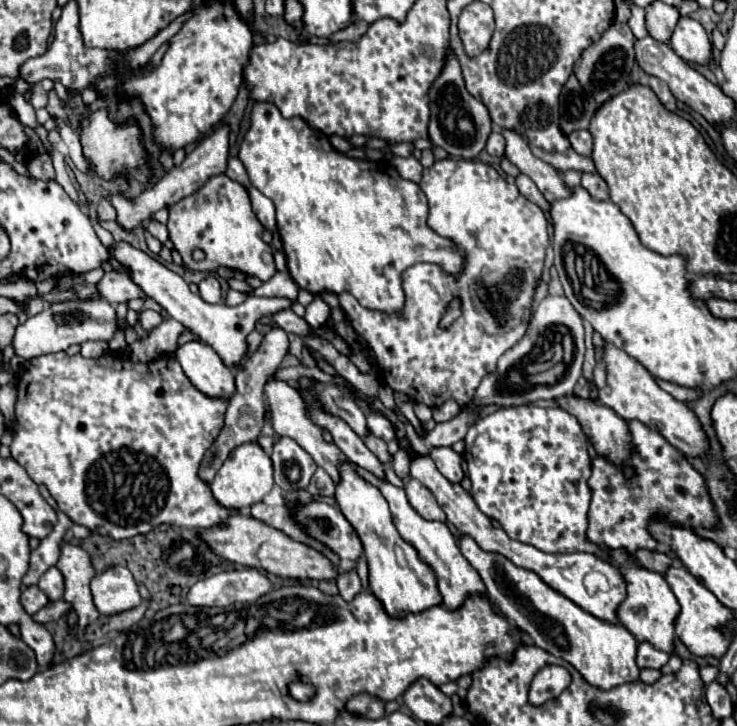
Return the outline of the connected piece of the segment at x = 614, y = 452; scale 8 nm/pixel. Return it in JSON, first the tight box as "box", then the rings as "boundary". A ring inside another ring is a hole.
{"box":[557,396,633,464],"boundary":[[[563,396],[557,400],[557,404],[579,420],[597,454],[609,458],[615,464],[621,464],[631,456],[633,446],[627,424],[611,408],[593,400],[579,400],[573,396]]]}

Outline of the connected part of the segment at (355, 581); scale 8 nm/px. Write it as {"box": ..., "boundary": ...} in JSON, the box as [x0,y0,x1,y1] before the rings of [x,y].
{"box":[337,570,363,600],"boundary":[[[347,570],[347,572],[341,572],[339,578],[337,578],[337,586],[339,586],[339,594],[343,600],[353,600],[355,594],[359,594],[363,590],[361,586],[361,580],[357,576],[357,570]]]}

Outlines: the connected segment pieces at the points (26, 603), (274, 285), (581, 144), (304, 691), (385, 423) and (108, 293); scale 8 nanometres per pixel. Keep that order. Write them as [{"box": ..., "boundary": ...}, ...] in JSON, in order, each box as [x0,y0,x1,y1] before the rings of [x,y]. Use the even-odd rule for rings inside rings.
[{"box":[21,586,49,614],"boundary":[[[29,586],[23,594],[21,594],[21,606],[25,608],[27,614],[35,614],[39,608],[43,608],[49,602],[49,598],[39,590],[39,586]]]},{"box":[247,272,299,300],"boundary":[[[277,272],[269,282],[261,284],[259,288],[255,288],[255,290],[251,290],[251,292],[247,292],[247,294],[267,296],[267,298],[271,298],[271,296],[285,296],[285,298],[295,300],[295,298],[297,298],[297,292],[299,292],[299,288],[297,288],[297,284],[291,280],[289,272]]]},{"box":[569,130,593,156],"boundary":[[[577,130],[577,132],[571,132],[569,134],[569,142],[571,142],[571,148],[575,152],[579,152],[581,156],[591,156],[591,150],[593,150],[593,138],[589,134],[589,130]]]},{"box":[289,682,313,702],"boundary":[[[291,682],[289,684],[289,692],[295,700],[301,700],[301,702],[307,702],[311,696],[313,696],[313,686],[309,684],[301,684],[301,682]]]},{"box":[367,412,395,442],"boundary":[[[369,412],[369,414],[367,414],[367,428],[369,428],[369,432],[371,432],[373,436],[383,438],[385,442],[395,440],[395,430],[393,430],[391,422],[389,422],[385,416],[381,416],[381,414]]]},{"box":[97,270,145,304],"boundary":[[[123,270],[115,272],[105,272],[105,276],[97,282],[97,288],[99,288],[99,294],[109,300],[111,304],[119,304],[119,302],[127,302],[127,300],[133,300],[133,298],[145,298],[143,290],[133,284],[131,276]]]}]

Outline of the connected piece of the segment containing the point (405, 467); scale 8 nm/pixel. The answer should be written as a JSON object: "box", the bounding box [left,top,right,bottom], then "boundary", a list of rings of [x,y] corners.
{"box":[393,448,411,480],"boundary":[[[403,448],[393,456],[393,470],[401,480],[409,474],[409,460],[411,460],[411,454],[405,452]]]}

